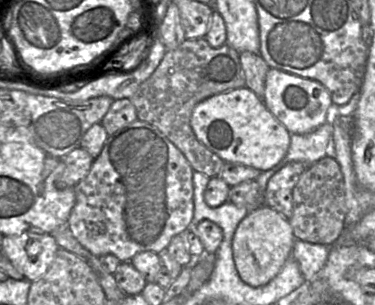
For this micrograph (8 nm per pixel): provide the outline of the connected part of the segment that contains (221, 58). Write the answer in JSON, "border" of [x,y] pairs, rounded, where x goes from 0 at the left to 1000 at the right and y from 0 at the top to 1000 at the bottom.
{"border":[[[547,121],[493,128],[469,161],[443,167],[405,246],[347,321],[368,390],[413,413],[491,505],[517,561],[560,584],[581,577],[600,531],[523,452],[507,390],[517,351],[536,331],[656,282],[637,184],[605,141],[571,157]]]}

